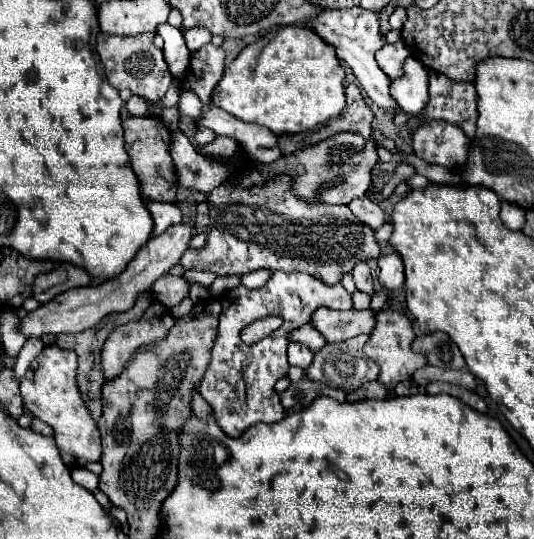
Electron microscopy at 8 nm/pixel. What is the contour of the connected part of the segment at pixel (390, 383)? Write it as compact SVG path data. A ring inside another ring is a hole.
M384 308L380 312L376 312L376 326L372 330L372 336L368 340L368 344L364 346L364 354L374 360L378 366L380 366L380 378L378 382L384 384L390 392L394 390L394 386L402 380L410 380L412 374L418 370L418 368L424 368L428 362L422 354L414 354L410 350L410 344L414 340L414 330L412 330L412 322L396 312L396 310L390 310L390 308Z

